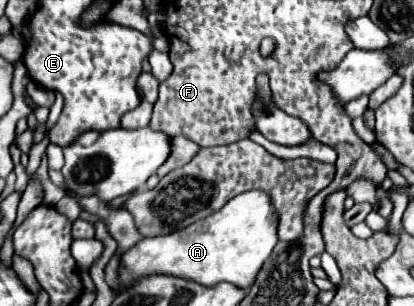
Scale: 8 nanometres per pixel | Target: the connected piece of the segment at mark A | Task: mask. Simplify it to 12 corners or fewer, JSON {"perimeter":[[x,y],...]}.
{"perimeter":[[265,192],[143,238],[121,284],[161,272],[249,288],[277,244]]}

